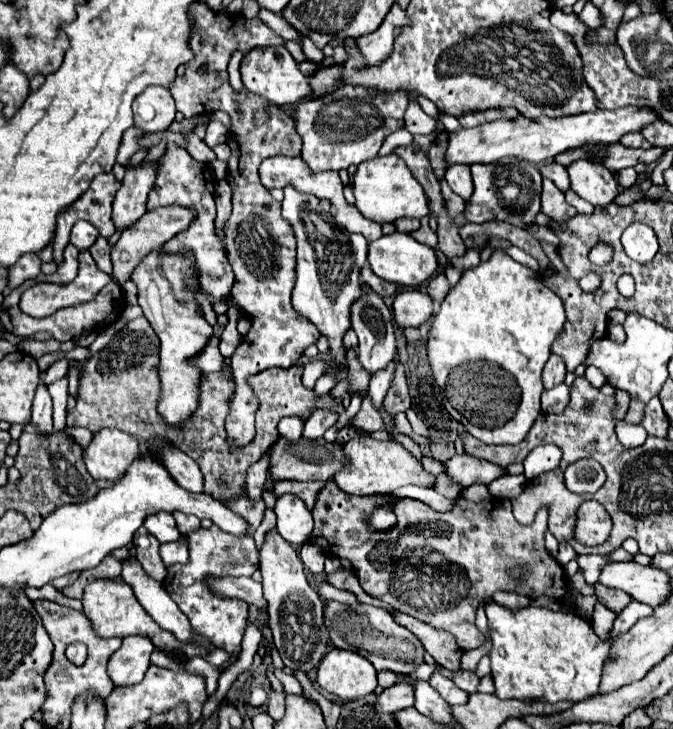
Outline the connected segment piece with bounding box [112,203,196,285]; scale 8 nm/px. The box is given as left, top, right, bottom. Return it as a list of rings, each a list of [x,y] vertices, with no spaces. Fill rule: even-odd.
[[[174,203],[170,207],[158,207],[154,211],[148,211],[144,217],[140,217],[132,227],[128,227],[122,233],[118,243],[112,247],[112,263],[114,263],[112,281],[116,281],[118,285],[124,285],[128,281],[128,275],[132,273],[132,267],[136,265],[136,259],[144,251],[152,251],[152,247],[164,245],[168,239],[172,239],[172,235],[178,235],[180,231],[190,227],[192,219],[196,219],[196,211],[190,209],[190,207],[178,205],[178,203]]]

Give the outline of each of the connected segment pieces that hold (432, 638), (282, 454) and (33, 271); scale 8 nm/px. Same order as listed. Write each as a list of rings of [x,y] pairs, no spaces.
[[[390,611],[394,621],[402,627],[406,627],[410,633],[414,633],[426,647],[426,651],[434,657],[434,661],[440,667],[446,667],[448,671],[458,671],[460,669],[460,657],[462,657],[462,649],[458,647],[456,639],[452,633],[430,627],[424,621],[418,621],[406,613],[400,611]]]
[[[278,437],[278,441],[270,449],[270,479],[272,481],[330,481],[332,475],[344,467],[344,453],[342,447],[336,447],[336,443],[328,443],[324,439],[304,439],[290,443],[284,437]]]
[[[34,253],[22,255],[14,263],[14,267],[10,269],[10,283],[8,283],[8,287],[14,289],[14,287],[18,287],[24,281],[34,279],[38,273],[40,273],[40,257],[34,255]]]

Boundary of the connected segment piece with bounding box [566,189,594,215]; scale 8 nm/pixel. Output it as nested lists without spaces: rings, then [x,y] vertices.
[[[572,189],[566,193],[566,201],[578,211],[578,213],[586,213],[586,215],[590,215],[592,211],[594,211],[594,207],[588,203],[588,201],[584,201],[584,199],[580,199]]]

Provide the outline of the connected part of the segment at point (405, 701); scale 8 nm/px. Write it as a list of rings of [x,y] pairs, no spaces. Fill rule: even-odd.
[[[398,683],[390,689],[384,689],[374,705],[376,713],[396,713],[414,705],[414,687],[410,683]]]

